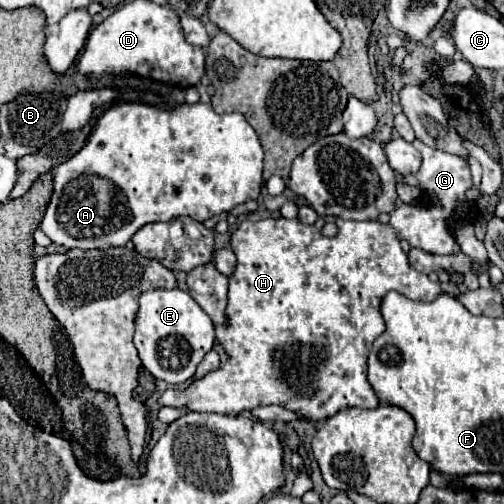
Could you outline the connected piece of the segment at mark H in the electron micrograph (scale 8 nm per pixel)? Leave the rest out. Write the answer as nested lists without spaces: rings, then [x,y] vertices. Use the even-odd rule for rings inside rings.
[[[322,217],[314,225],[304,225],[298,219],[260,219],[260,221],[242,221],[230,235],[230,247],[238,259],[236,269],[228,277],[228,305],[226,305],[226,325],[216,325],[216,341],[224,347],[228,355],[228,363],[222,365],[220,369],[208,373],[204,379],[198,383],[188,385],[182,391],[168,389],[160,395],[160,403],[168,407],[188,407],[190,411],[200,411],[200,413],[226,413],[226,415],[236,415],[240,411],[250,411],[260,405],[280,405],[288,411],[298,411],[302,415],[300,421],[324,421],[330,415],[334,415],[340,407],[362,407],[362,409],[376,409],[378,407],[378,397],[374,395],[368,379],[366,379],[366,359],[370,353],[370,347],[378,335],[384,333],[384,321],[380,315],[380,301],[388,291],[398,291],[406,295],[412,301],[434,301],[442,289],[440,283],[432,283],[426,273],[416,271],[410,263],[406,253],[400,247],[400,241],[394,233],[394,229],[388,223],[380,221],[346,221],[340,217]],[[326,221],[334,221],[338,225],[338,235],[336,237],[324,237],[322,225]]]

